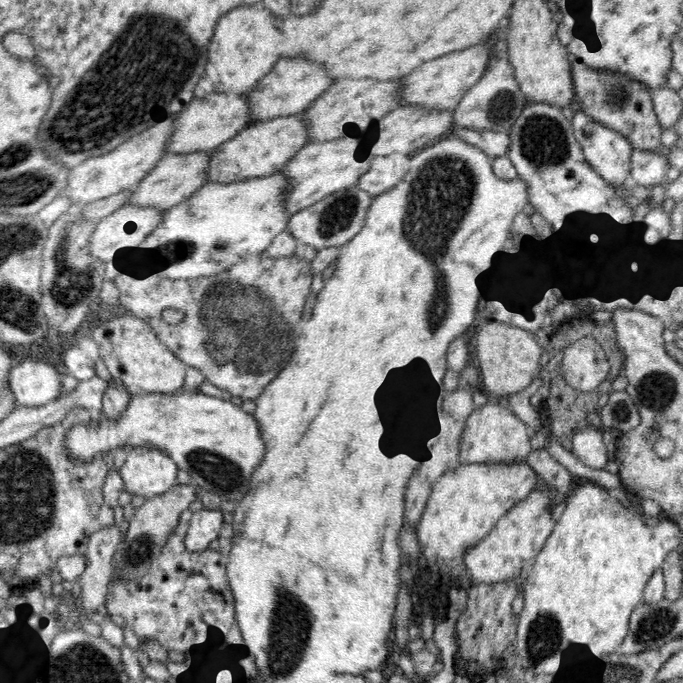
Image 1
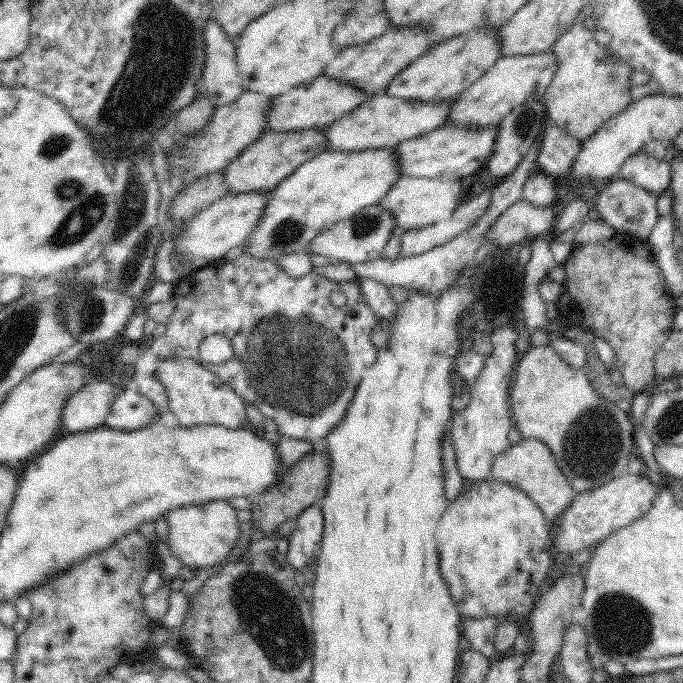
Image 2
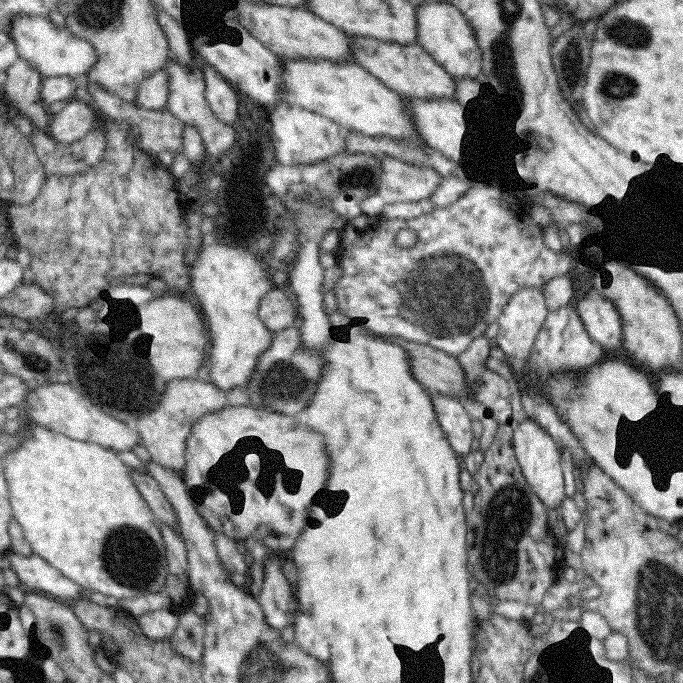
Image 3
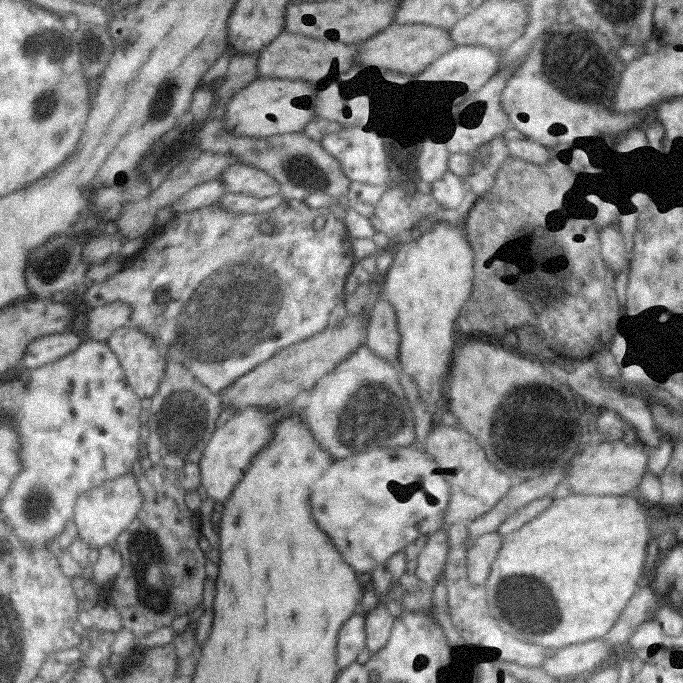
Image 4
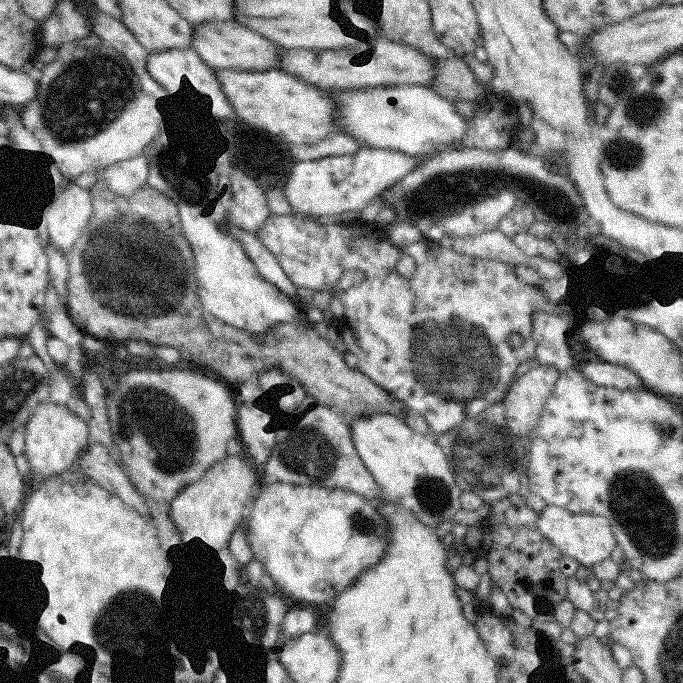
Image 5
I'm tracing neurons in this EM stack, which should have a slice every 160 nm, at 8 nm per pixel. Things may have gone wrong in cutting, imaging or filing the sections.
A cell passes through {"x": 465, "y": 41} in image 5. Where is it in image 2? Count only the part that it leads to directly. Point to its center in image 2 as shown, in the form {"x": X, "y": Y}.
{"x": 234, "y": 128}

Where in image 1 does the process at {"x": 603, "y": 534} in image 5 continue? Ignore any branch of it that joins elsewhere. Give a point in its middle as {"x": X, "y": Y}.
{"x": 146, "y": 474}

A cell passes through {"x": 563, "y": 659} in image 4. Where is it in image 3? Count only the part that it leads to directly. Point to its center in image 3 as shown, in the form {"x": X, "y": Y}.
{"x": 37, "y": 575}

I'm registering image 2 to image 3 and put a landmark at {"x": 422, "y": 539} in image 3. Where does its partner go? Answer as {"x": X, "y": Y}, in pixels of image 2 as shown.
{"x": 354, "y": 636}

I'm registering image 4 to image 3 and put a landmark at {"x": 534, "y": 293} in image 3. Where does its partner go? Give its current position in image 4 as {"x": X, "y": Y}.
{"x": 123, "y": 323}

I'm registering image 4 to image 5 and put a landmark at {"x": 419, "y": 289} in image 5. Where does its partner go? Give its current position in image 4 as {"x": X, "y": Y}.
{"x": 278, "y": 245}

